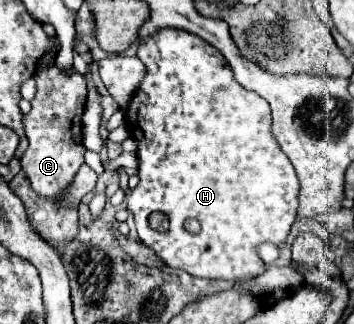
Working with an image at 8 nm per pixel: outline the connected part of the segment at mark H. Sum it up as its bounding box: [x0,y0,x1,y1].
[125,28,299,280]

